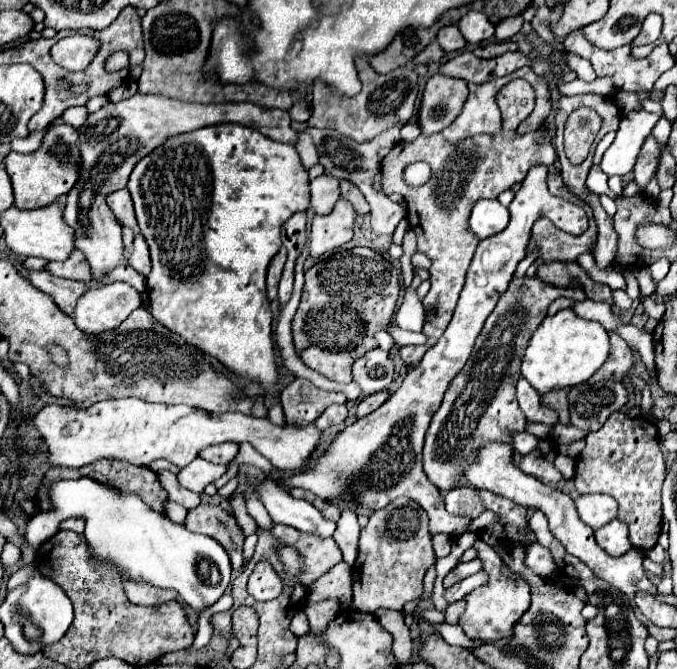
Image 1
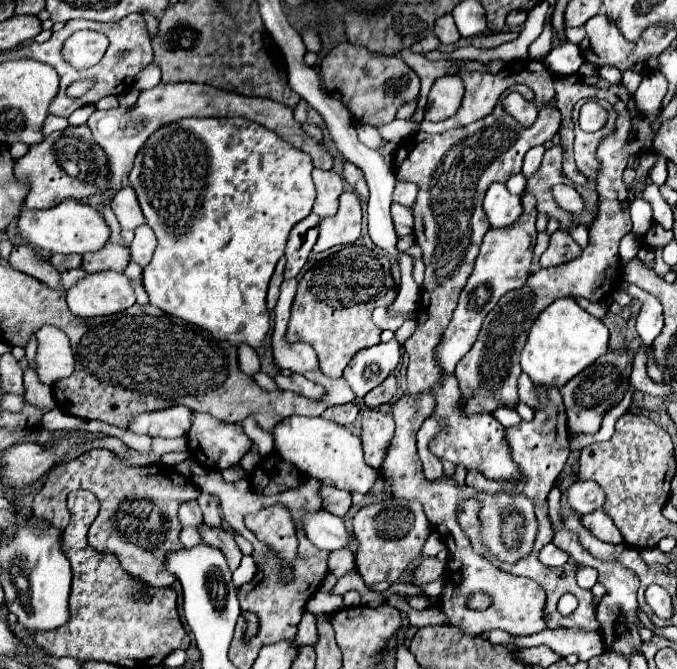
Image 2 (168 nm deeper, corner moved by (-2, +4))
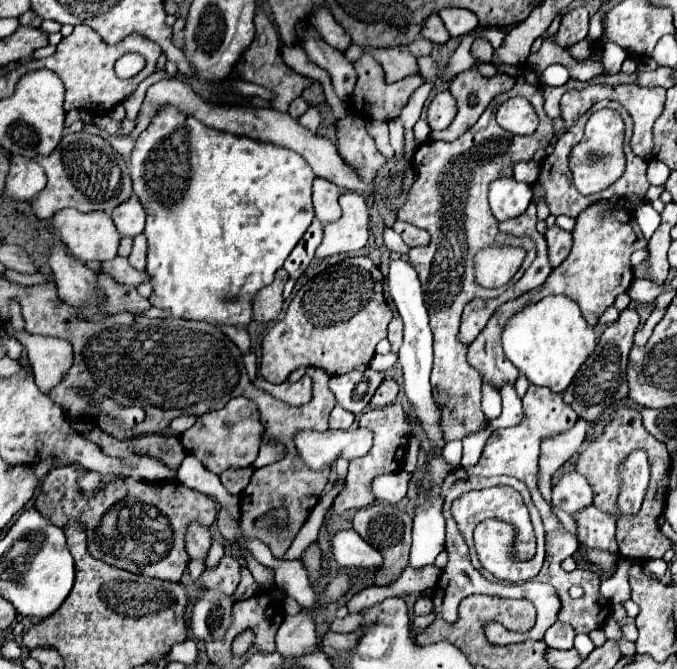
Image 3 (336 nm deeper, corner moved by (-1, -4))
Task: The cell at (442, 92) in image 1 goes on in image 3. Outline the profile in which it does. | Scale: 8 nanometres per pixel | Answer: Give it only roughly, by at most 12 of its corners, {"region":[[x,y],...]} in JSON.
{"region":[[440,91],[428,107],[432,131],[446,129],[456,117],[456,99]]}

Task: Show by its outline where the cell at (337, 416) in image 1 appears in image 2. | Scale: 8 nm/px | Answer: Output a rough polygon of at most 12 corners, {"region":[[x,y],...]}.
{"region":[[355,403],[327,407],[321,417],[339,425],[355,421]]}

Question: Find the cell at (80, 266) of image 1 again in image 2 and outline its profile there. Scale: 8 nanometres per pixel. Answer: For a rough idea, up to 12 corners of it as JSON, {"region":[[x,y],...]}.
{"region":[[105,243],[101,251],[83,255],[81,269],[121,273],[129,247]]}

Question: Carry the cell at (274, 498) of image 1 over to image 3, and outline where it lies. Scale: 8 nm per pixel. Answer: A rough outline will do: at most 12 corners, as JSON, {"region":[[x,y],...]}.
{"region":[[340,531],[332,553],[342,567],[380,567],[382,555],[356,531]]}

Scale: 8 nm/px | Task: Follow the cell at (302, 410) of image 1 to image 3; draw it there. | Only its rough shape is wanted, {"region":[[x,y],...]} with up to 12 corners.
{"region":[[256,377],[254,385],[288,405],[304,405],[312,399],[312,379],[278,385]]}

